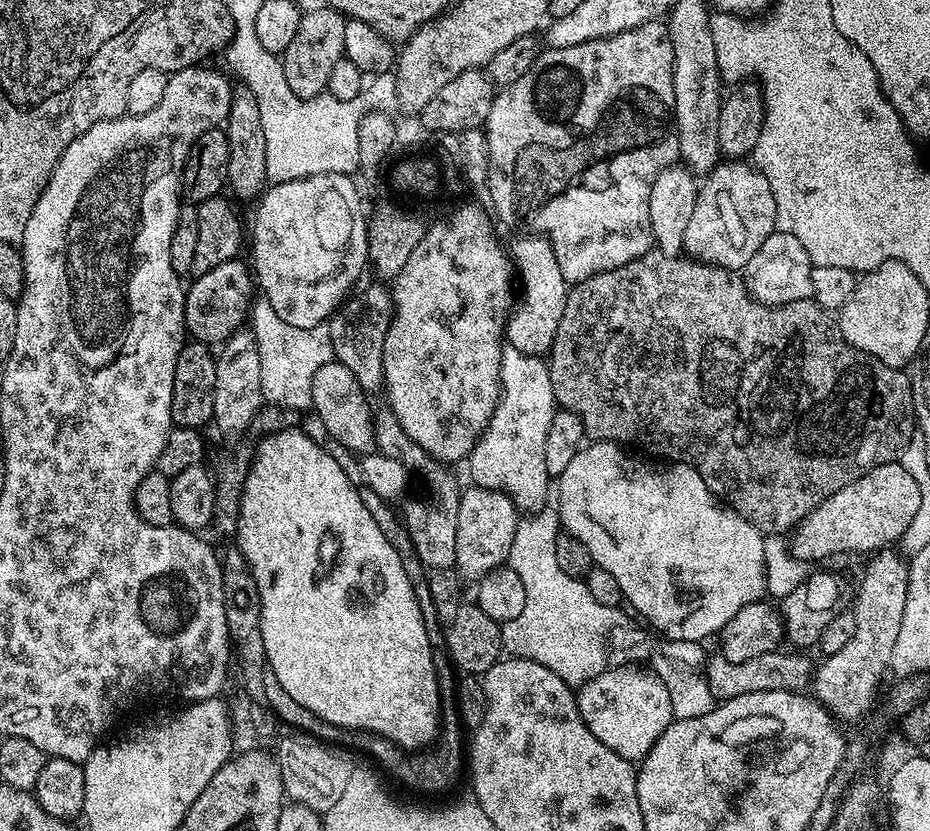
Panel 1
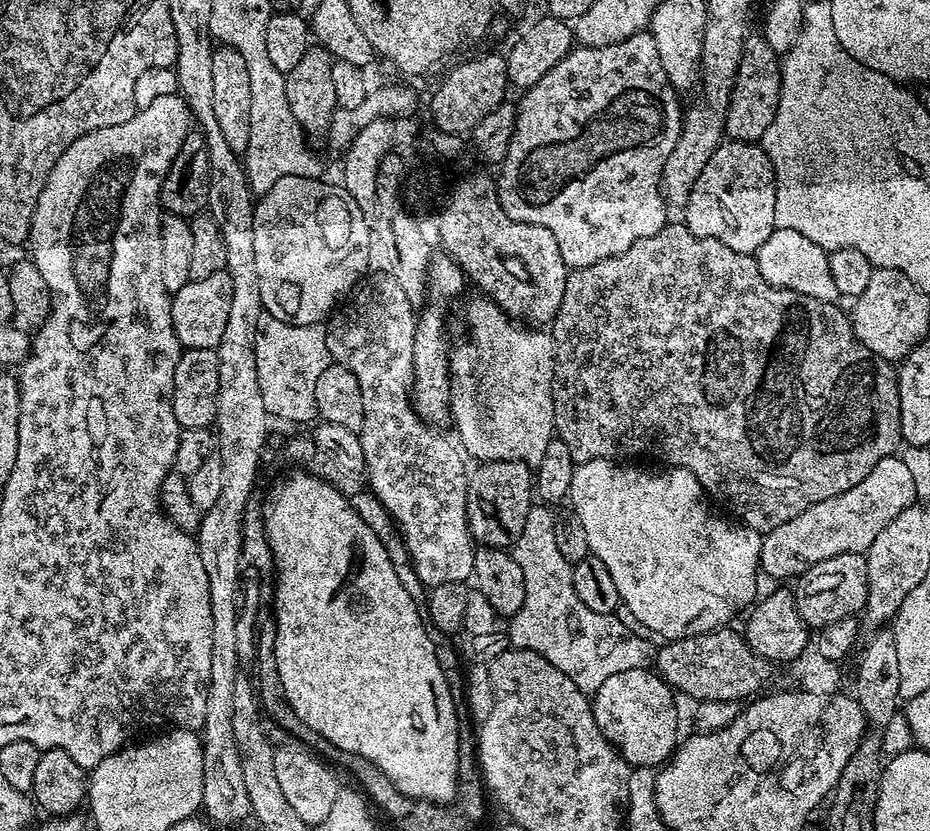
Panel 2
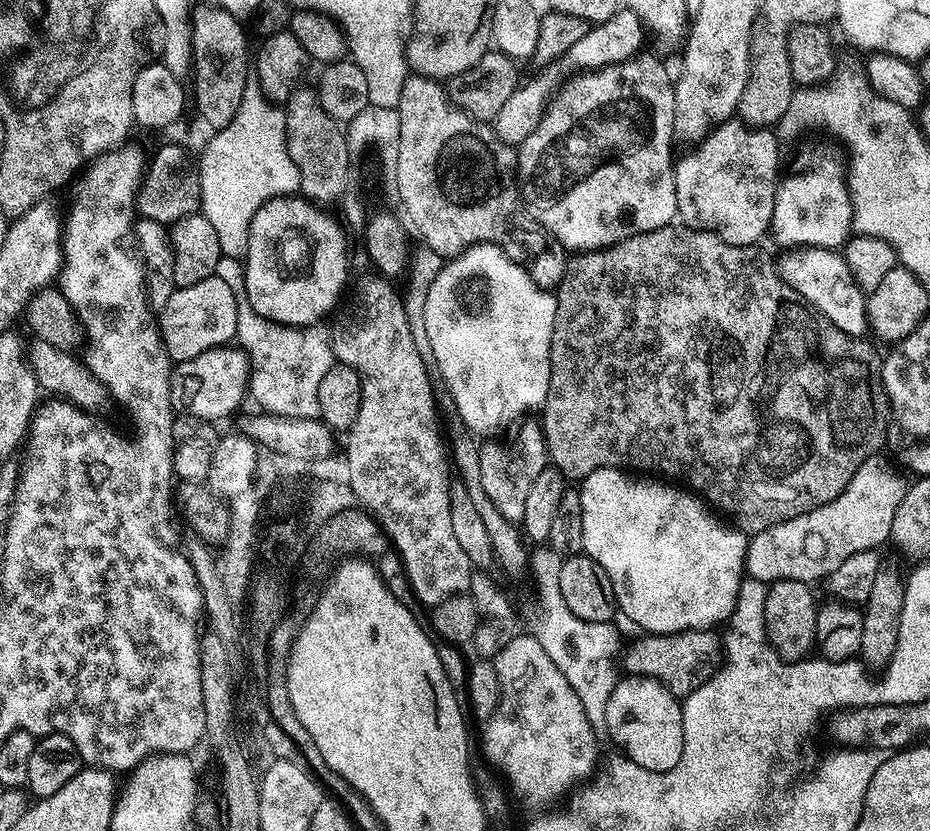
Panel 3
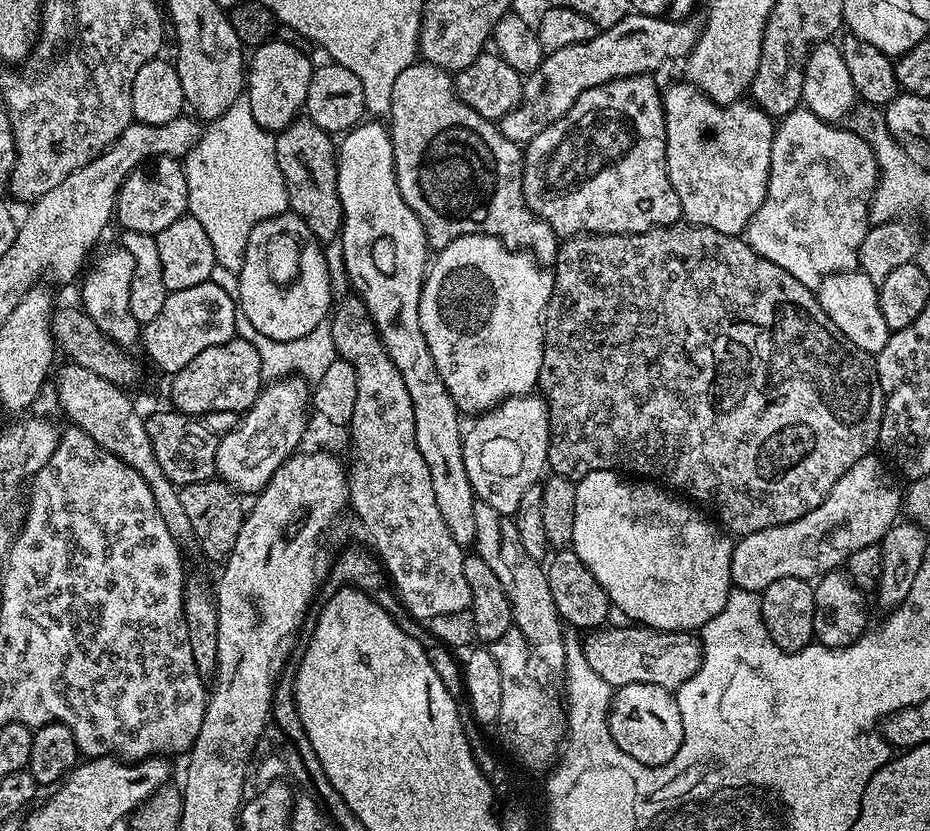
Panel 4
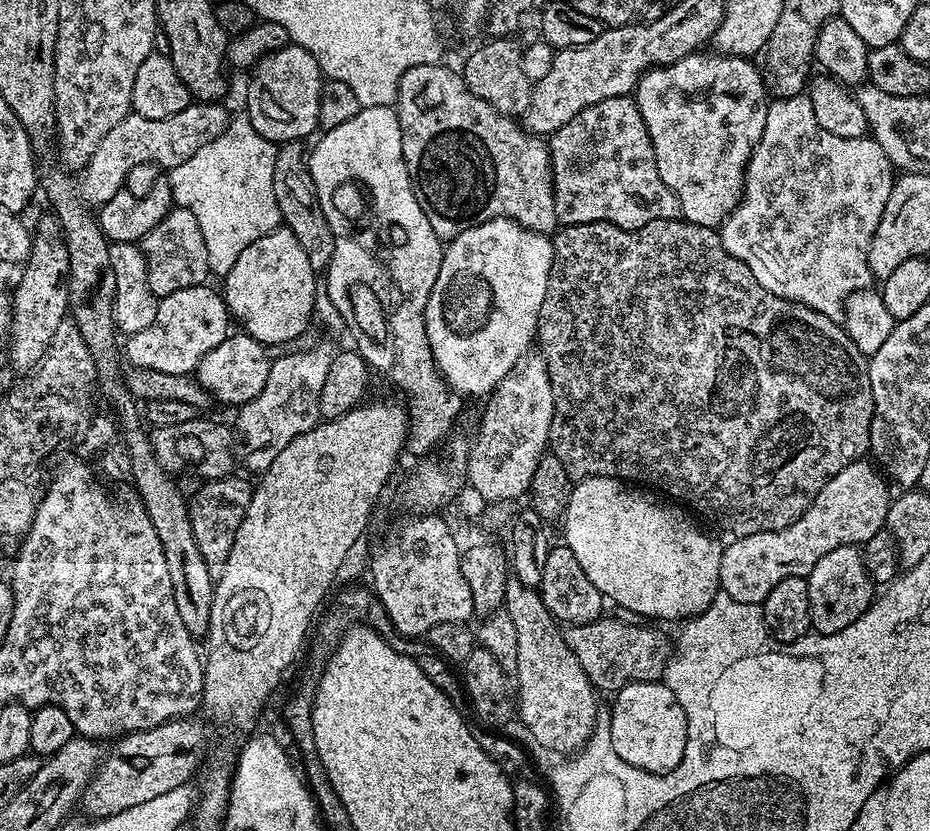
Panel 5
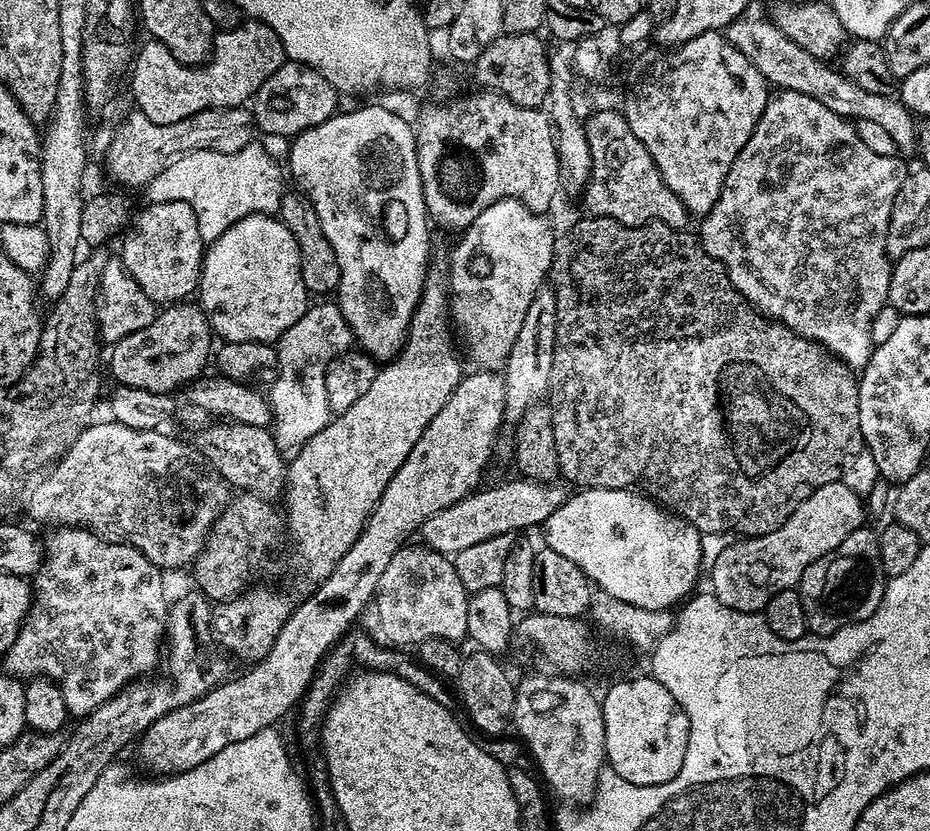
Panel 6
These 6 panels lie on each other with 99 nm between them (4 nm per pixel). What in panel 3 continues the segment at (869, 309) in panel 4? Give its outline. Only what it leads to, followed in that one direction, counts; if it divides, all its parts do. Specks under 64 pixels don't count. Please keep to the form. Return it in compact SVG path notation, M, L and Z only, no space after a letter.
M799 245L787 249L782 255L784 256L778 260L777 272L791 289L851 336L858 338L867 331L866 294L854 282L853 275L839 251Z

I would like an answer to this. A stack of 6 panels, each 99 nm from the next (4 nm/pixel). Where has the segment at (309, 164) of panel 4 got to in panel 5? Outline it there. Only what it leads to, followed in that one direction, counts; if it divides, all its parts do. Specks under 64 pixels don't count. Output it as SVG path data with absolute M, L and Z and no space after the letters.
M291 140L289 144L279 145L276 153L276 173L274 174L274 196L278 202L280 219L283 227L290 231L302 242L302 250L306 250L306 258L310 258L310 266L317 274L323 273L330 266L334 258L334 234L322 214L322 206L316 197L316 187L312 181L312 175L308 173L305 145L298 140Z

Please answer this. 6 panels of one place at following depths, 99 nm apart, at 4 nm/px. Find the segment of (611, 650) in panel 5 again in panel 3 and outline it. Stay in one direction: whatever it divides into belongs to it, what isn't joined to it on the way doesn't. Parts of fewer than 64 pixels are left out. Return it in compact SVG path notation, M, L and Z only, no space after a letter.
M699 628L689 632L657 632L655 634L641 635L641 640L636 640L632 645L627 645L622 656L622 668L629 676L645 676L654 678L670 690L677 698L689 696L698 686L702 686L707 680L712 679L712 675L719 671L722 665L722 640L719 635L712 630Z

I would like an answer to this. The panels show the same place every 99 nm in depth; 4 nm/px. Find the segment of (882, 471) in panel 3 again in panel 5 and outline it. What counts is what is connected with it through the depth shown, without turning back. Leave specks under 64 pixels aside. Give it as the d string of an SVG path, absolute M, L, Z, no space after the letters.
M867 459L853 460L838 474L834 474L834 478L830 478L830 482L826 482L826 486L822 486L818 498L814 498L812 505L790 526L777 532L750 534L733 539L732 545L727 545L722 554L720 592L734 598L734 602L763 605L770 590L774 590L774 586L778 586L778 582L782 582L782 578L807 577L808 572L814 570L814 562L818 562L818 558L822 558L822 554L830 554L830 550L838 550L838 546L867 544L870 538L881 535L888 523L890 503L888 488L890 489L889 481Z

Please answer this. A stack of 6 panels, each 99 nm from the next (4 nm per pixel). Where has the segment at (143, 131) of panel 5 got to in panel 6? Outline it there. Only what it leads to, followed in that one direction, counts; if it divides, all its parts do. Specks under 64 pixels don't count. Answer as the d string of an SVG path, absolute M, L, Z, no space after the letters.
M247 107L211 108L194 114L188 120L173 124L155 124L146 118L139 110L132 113L116 124L116 136L112 140L106 172L109 177L117 176L126 186L136 186L136 168L148 168L148 176L155 178L166 170L180 156L198 150L210 150L222 154L234 154L242 150L247 144L253 143L254 117Z

